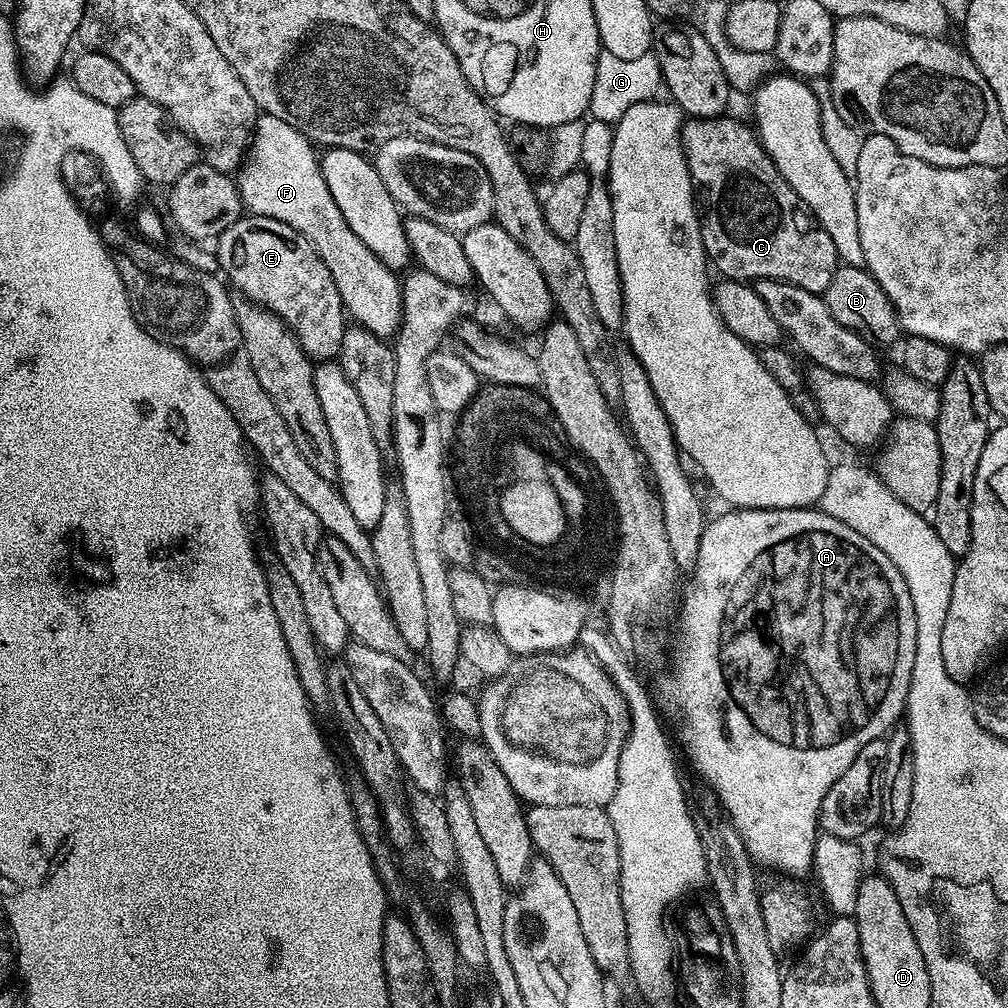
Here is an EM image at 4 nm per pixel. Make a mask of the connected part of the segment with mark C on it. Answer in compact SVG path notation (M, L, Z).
M725 114L714 120L692 118L680 130L684 157L698 197L700 233L709 261L714 265L715 271L717 268L721 272L721 277L730 280L781 280L802 286L802 290L824 293L838 267L836 247L830 234L820 228L798 194L794 194L790 182L782 178L778 166L774 166L770 154L766 154L753 125L731 120L730 117L731 115Z

